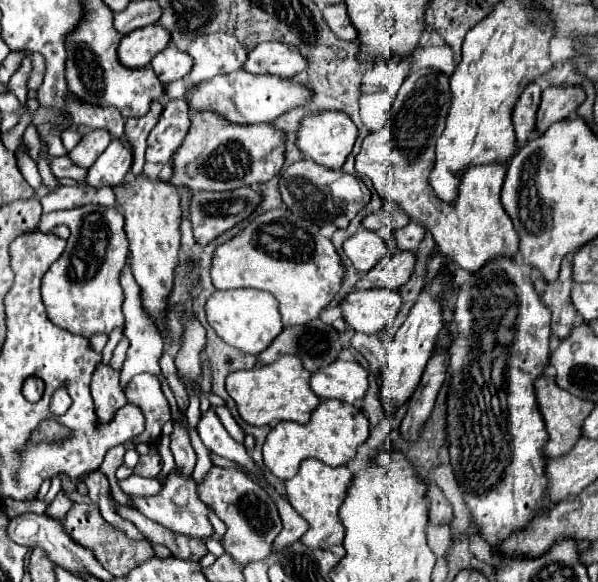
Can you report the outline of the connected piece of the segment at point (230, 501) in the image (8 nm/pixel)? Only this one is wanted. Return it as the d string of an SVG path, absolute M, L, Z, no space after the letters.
M213 466L205 480L197 486L197 492L199 498L209 508L213 508L215 514L225 522L227 530L221 544L237 564L245 566L257 560L265 560L273 554L273 540L281 532L281 518L267 492L259 488L249 476L245 476L239 470Z

